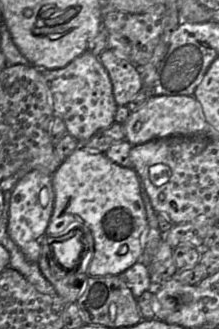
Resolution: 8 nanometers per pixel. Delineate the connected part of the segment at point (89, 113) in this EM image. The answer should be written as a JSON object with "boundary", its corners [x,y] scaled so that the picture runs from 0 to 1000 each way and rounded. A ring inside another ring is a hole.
{"boundary":[[[393,152],[288,207],[183,213],[237,286],[251,350],[292,365],[306,401],[347,419],[352,429],[397,429],[452,395],[525,371],[525,347],[539,319],[521,298],[502,231],[461,191],[452,170]]]}

